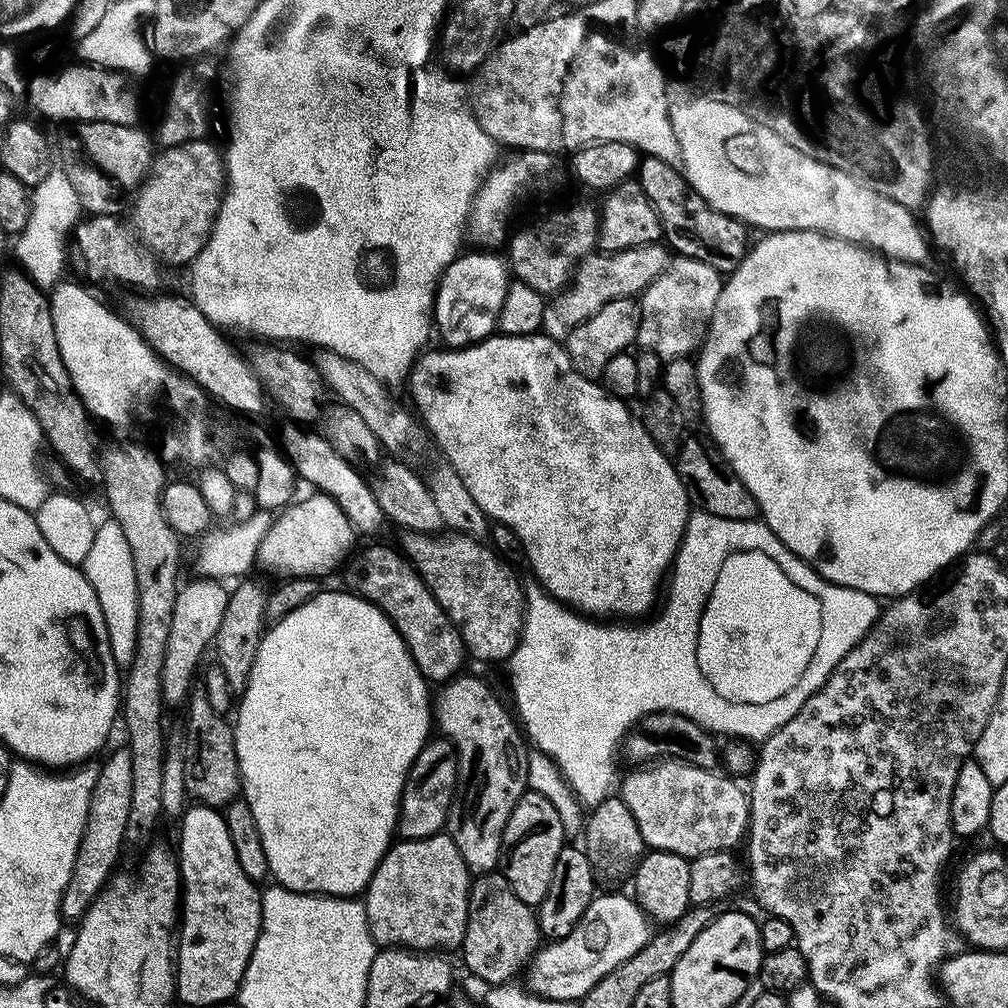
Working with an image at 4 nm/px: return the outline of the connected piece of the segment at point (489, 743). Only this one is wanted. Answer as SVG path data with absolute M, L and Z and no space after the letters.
M461 674L434 696L434 724L454 749L458 761L456 799L448 812L446 835L458 846L473 877L497 871L506 822L517 802L529 791L529 745L514 719L495 694L476 676Z

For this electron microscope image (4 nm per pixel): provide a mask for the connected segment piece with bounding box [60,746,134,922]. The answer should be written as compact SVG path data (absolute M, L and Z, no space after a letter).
M120 746L99 765L100 773L94 782L94 790L90 798L90 810L86 814L86 826L82 834L82 842L78 846L78 854L74 862L74 870L70 874L70 882L66 882L66 890L60 903L61 921L79 922L90 910L96 896L108 883L117 867L116 859L120 856L120 847L125 847L126 818L130 818L130 793L134 786L134 762L127 747Z

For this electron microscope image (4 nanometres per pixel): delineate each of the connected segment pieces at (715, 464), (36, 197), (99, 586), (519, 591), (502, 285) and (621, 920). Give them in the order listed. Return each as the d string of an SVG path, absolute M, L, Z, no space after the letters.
M691 436L681 443L679 452L674 456L676 473L686 490L689 505L693 509L727 520L757 519L758 509L754 494L750 494L750 490L746 490L744 483L736 477L720 449L711 439L699 440L698 437Z
M55 184L41 186L33 191L30 222L26 224L26 230L19 232L14 240L15 259L17 256L23 271L45 290L55 288L65 279L64 259L68 252L64 247L67 244L69 247L70 237L82 219L82 199L77 185Z
M110 518L97 525L94 540L80 568L98 596L112 659L120 666L131 664L136 645L136 571L129 543L116 520Z
M401 531L400 544L403 555L412 563L427 589L434 594L435 601L442 606L443 612L450 618L464 642L464 649L472 659L482 662L507 661L512 656L520 640L524 621L524 588L519 584L515 574L489 546L481 539L464 533L447 533L444 535L424 532Z
M492 250L465 251L456 257L444 275L436 290L434 305L434 328L449 348L466 348L486 340L497 331L502 302L510 283L510 268L500 256Z
M616 892L609 896L597 894L590 906L586 906L586 914L582 914L578 926L570 930L566 938L545 943L532 957L526 969L527 987L535 995L548 1000L578 1002L587 992L594 990L594 986L598 986L614 966L642 950L649 935L650 921L631 895L619 896Z

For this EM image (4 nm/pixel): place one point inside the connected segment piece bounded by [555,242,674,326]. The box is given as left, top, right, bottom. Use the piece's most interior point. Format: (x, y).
(603, 277)

